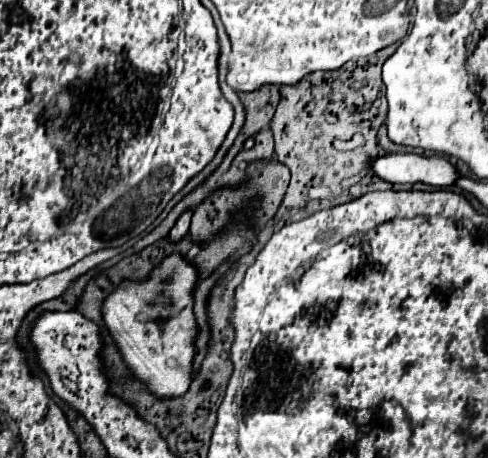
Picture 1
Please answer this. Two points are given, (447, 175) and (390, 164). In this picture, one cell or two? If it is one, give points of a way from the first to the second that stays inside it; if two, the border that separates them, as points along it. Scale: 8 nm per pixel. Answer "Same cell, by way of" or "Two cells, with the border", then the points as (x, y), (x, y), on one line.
Same cell, by way of (421, 167)

